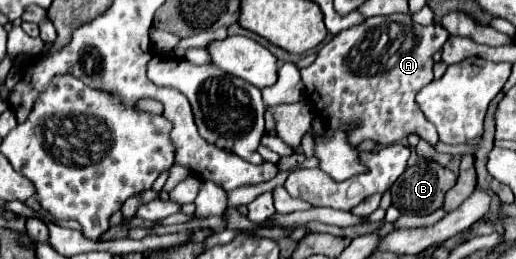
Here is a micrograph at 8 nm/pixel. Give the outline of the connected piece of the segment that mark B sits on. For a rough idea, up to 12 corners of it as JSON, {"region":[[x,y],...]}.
{"region":[[410,157],[390,187],[402,215],[442,207],[458,175],[434,161]]}

